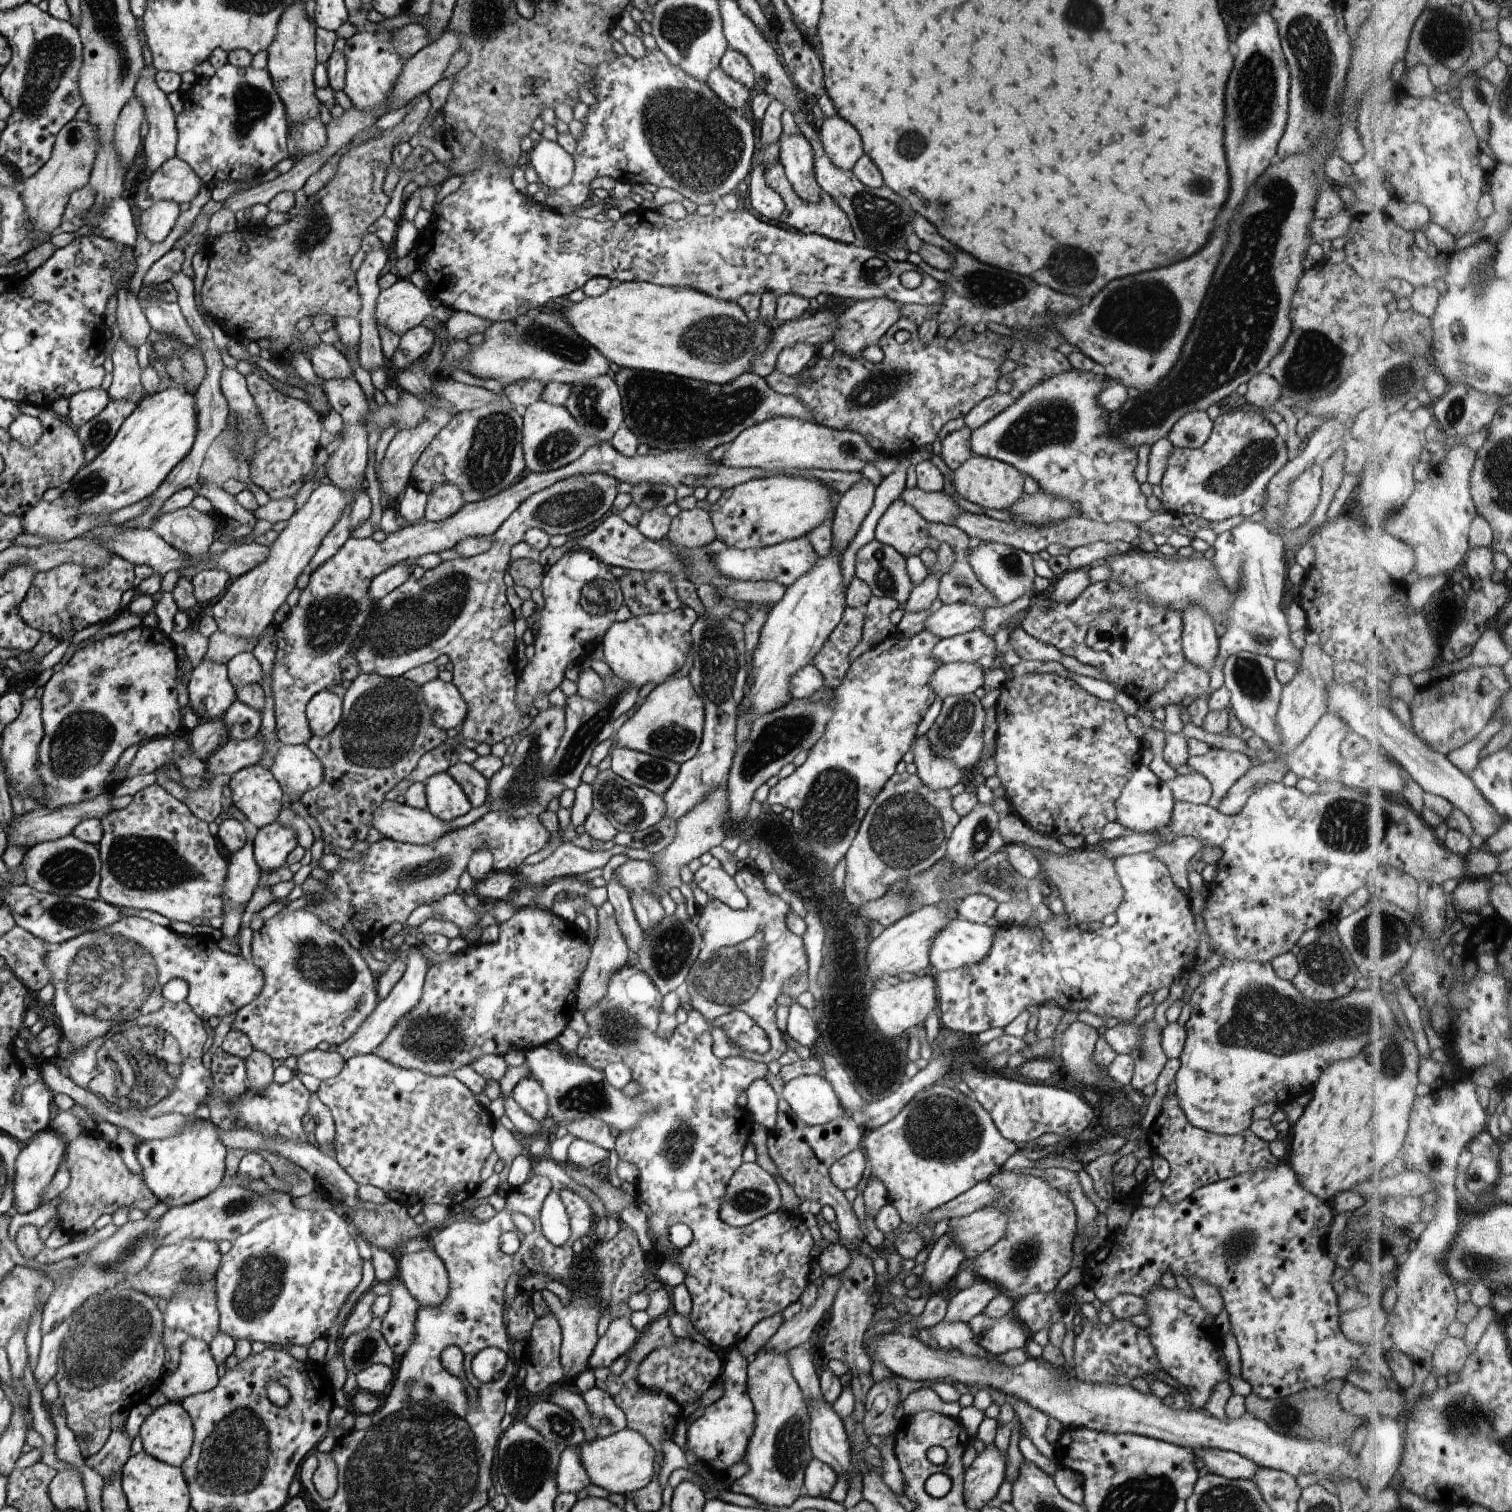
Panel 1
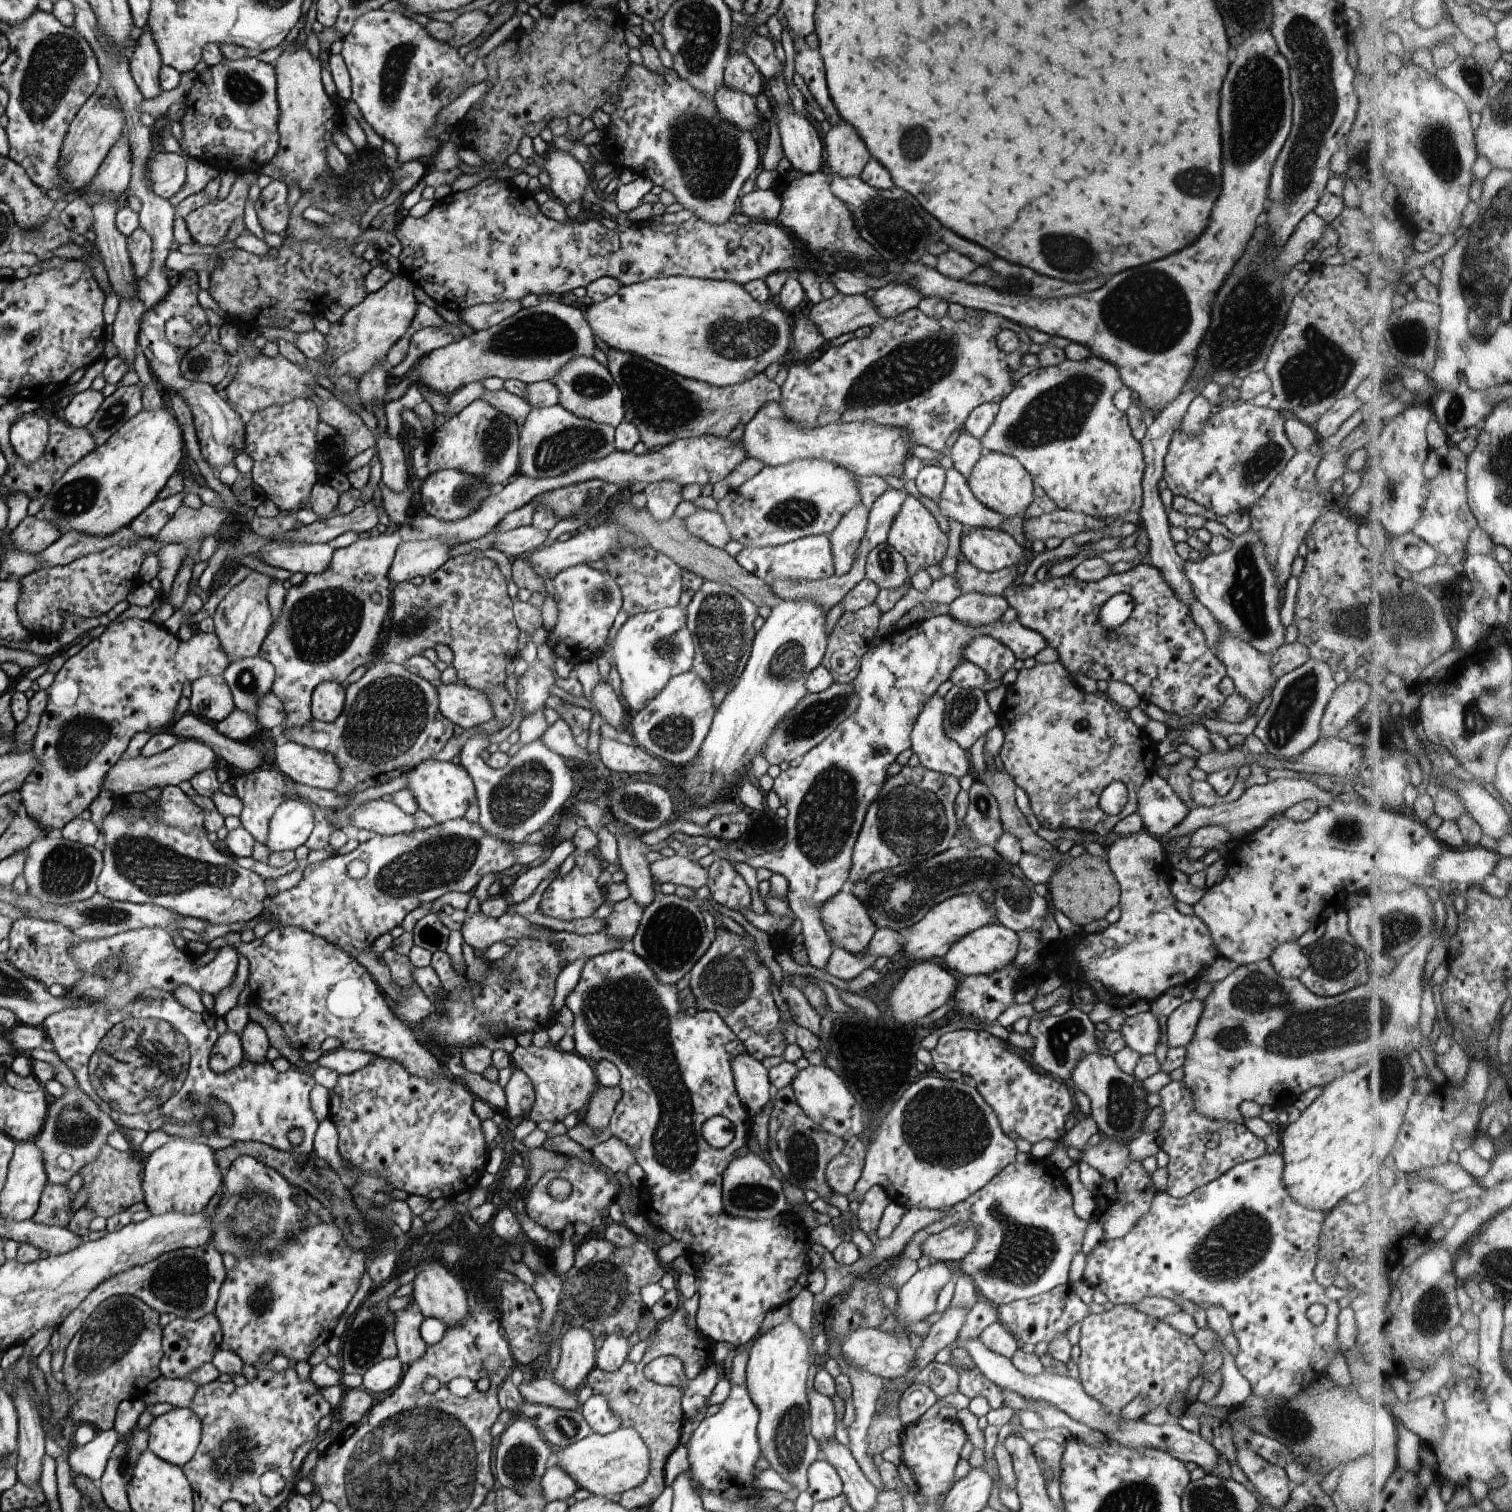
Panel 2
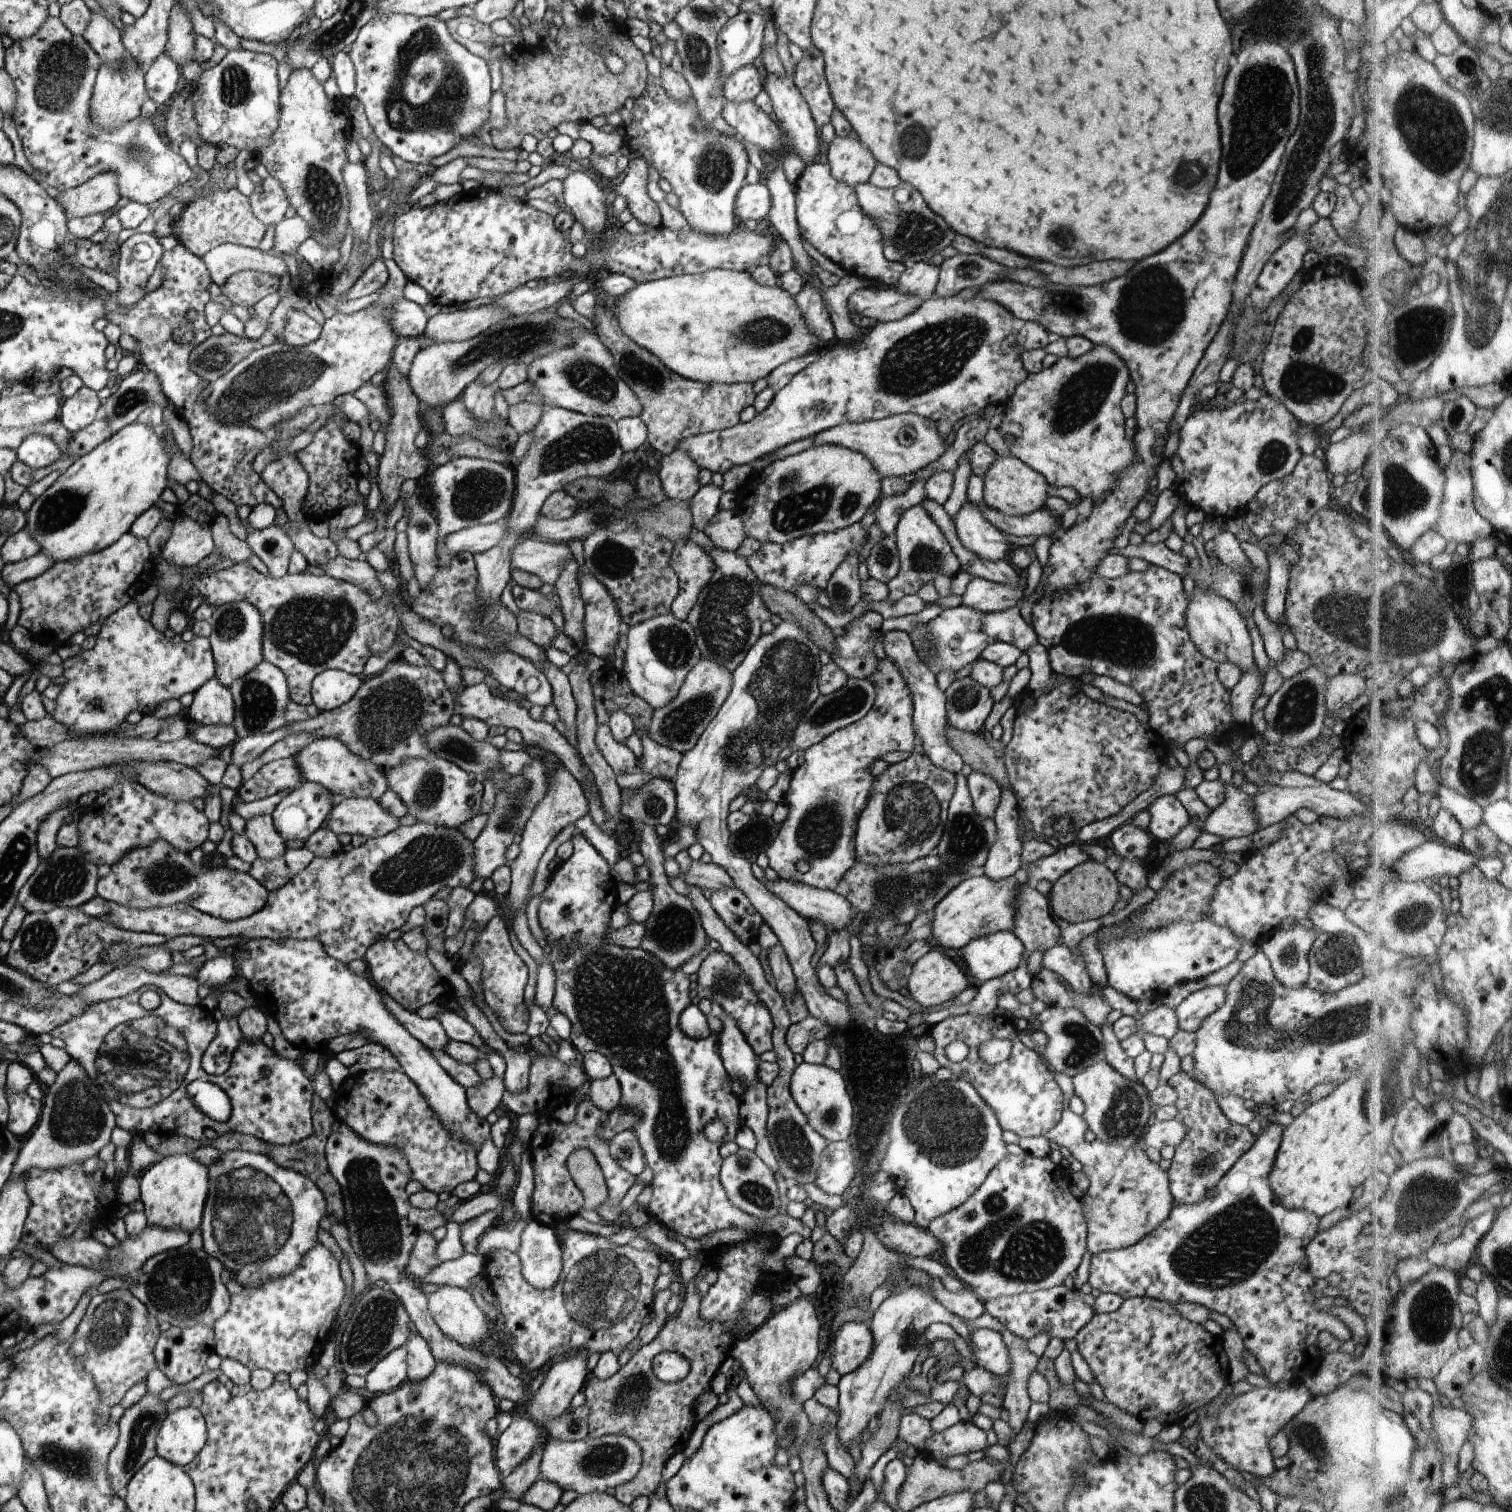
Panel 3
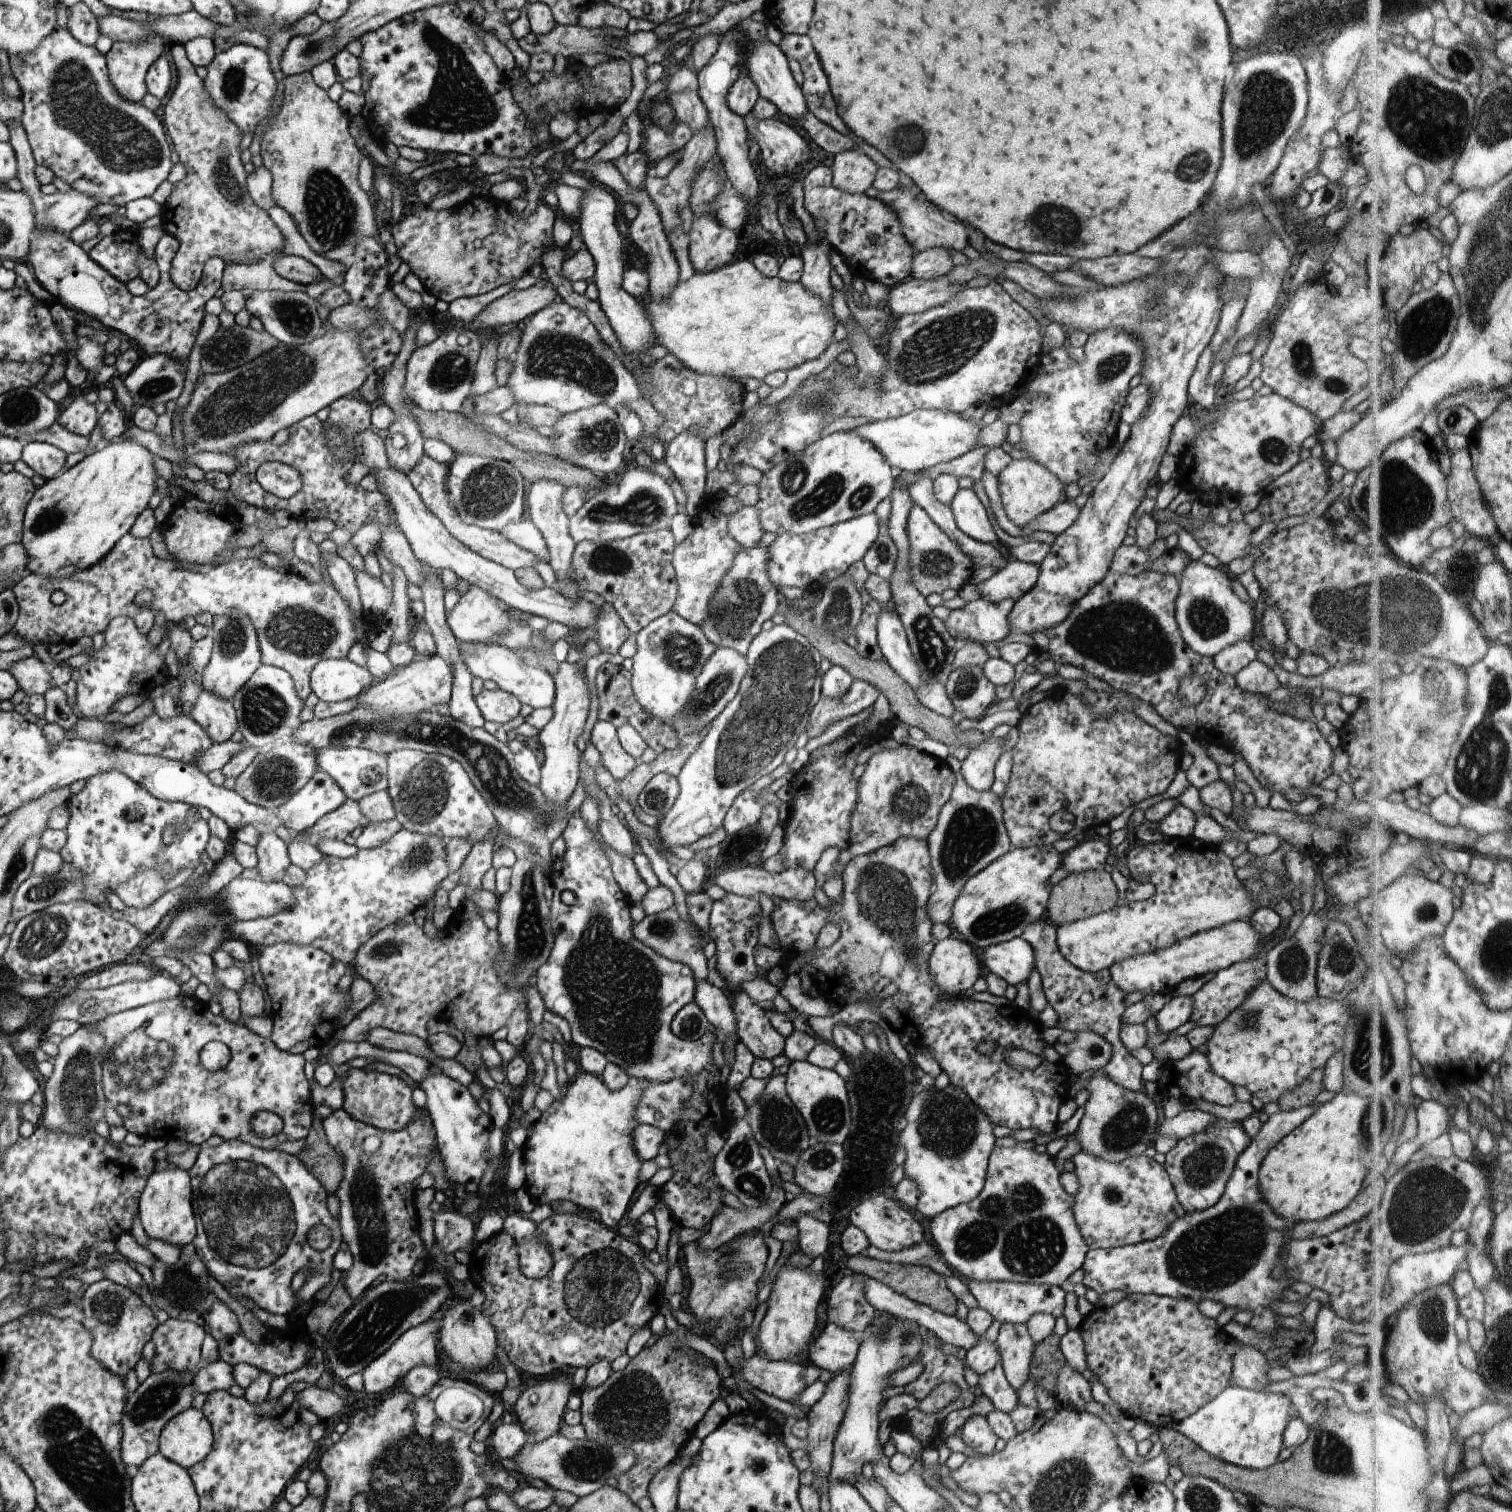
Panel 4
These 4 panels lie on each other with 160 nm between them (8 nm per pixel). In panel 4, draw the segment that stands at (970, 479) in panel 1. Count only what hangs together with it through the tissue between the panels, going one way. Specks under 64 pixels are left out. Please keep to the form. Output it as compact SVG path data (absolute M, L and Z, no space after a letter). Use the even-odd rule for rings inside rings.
M1014 459L998 476L999 491L1005 513L1016 526L1026 529L1037 516L1049 511L1065 496L1066 484L1034 459Z

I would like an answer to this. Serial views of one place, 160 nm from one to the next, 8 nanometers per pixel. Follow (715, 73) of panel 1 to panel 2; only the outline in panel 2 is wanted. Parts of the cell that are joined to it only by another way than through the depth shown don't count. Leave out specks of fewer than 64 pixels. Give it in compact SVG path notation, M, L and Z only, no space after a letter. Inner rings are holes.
M722 85L716 91L714 102L720 114L728 122L749 133L754 130L758 122L759 111L755 97Z

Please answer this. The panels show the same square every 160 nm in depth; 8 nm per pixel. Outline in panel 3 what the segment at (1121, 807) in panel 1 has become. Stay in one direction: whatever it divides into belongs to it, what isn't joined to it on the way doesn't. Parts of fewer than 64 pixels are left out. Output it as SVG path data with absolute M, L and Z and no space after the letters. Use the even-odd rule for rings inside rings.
M1159 794L1148 810L1151 814L1148 830L1159 842L1174 838L1191 820L1186 807L1175 794Z

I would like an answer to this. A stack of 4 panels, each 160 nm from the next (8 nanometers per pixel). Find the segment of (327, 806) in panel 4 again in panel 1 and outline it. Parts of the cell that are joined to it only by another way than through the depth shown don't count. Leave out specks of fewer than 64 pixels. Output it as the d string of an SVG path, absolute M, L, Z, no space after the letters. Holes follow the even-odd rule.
M275 821L258 830L252 844L259 872L272 872L287 867L286 860L298 845L298 840L292 826Z

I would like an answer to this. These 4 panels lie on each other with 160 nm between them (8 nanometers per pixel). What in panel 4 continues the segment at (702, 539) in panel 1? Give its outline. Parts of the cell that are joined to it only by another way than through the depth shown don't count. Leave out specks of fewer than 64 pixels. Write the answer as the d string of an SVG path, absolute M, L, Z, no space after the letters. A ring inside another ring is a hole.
M743 506L734 514L730 514L728 532L744 549L756 547L762 534L766 532L759 520L757 506Z

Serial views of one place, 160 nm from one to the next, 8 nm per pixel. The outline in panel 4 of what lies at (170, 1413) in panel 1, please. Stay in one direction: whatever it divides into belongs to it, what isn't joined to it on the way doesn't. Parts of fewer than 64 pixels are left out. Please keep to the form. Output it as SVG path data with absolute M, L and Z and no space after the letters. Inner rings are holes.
M190 1407L167 1423L159 1437L159 1452L189 1469L207 1457L214 1440L211 1422L203 1410Z

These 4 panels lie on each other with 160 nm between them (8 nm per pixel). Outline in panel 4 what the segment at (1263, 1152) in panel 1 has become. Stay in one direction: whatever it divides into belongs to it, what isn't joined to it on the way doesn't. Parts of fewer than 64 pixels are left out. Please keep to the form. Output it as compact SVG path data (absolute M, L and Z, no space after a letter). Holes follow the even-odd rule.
M1218 1119L1206 1130L1177 1142L1165 1154L1162 1166L1166 1169L1178 1202L1186 1213L1206 1210L1214 1206L1224 1194L1226 1183L1232 1176L1238 1156L1246 1150L1251 1141L1241 1121Z

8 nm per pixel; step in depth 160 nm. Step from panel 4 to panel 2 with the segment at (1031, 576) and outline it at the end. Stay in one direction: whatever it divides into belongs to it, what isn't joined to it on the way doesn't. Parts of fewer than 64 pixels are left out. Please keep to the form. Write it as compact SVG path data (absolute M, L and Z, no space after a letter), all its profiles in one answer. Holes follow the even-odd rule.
M978 591L962 593L950 604L949 615L969 625L987 625L1000 620L1009 602L1004 595L984 594Z

